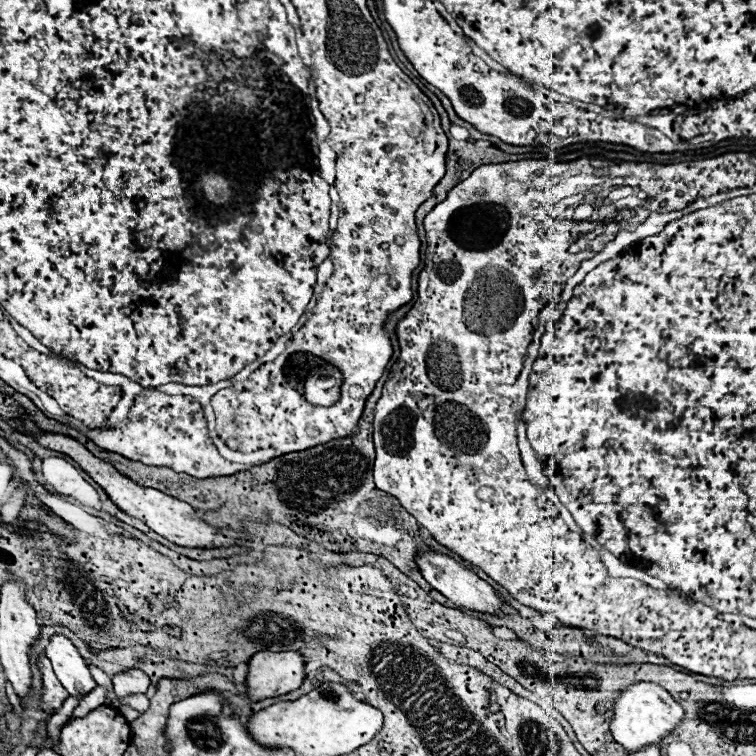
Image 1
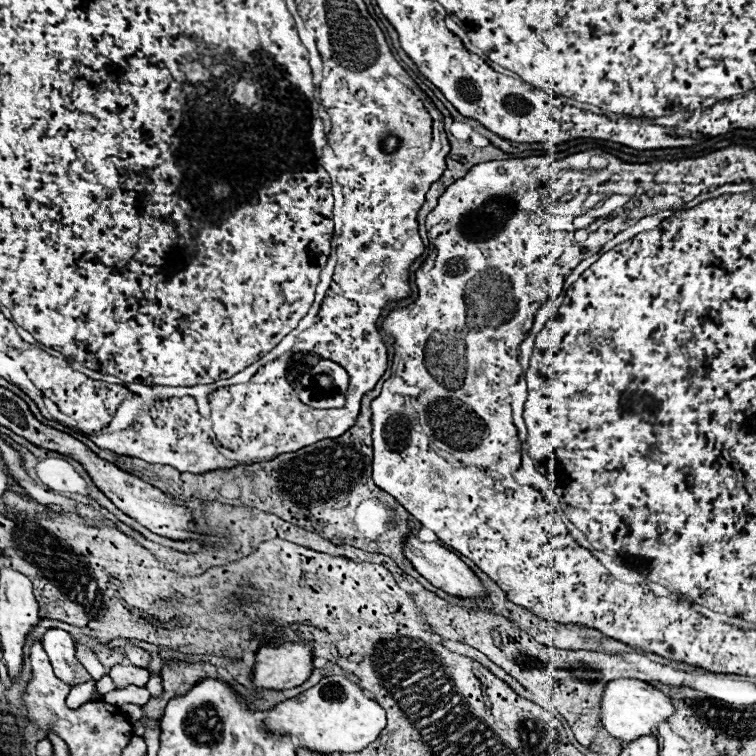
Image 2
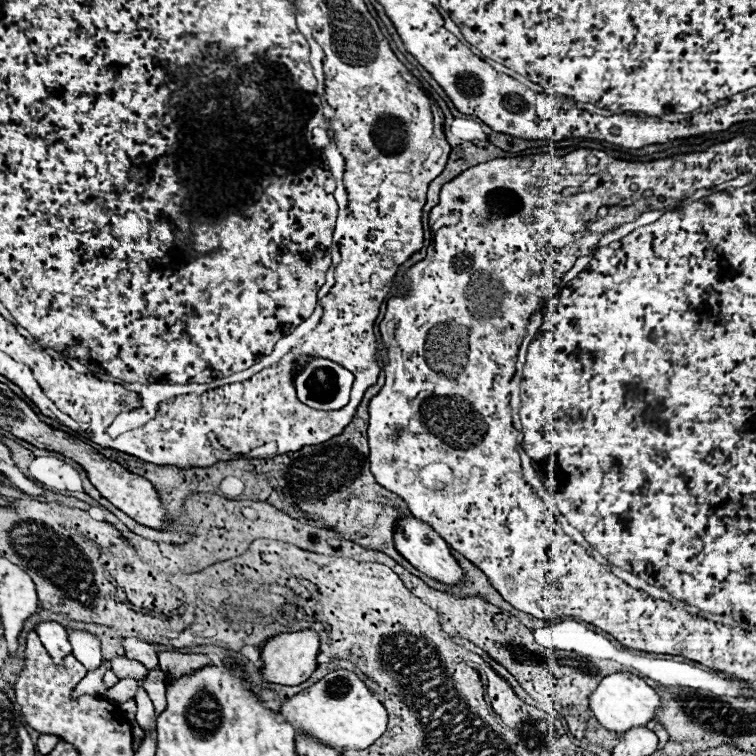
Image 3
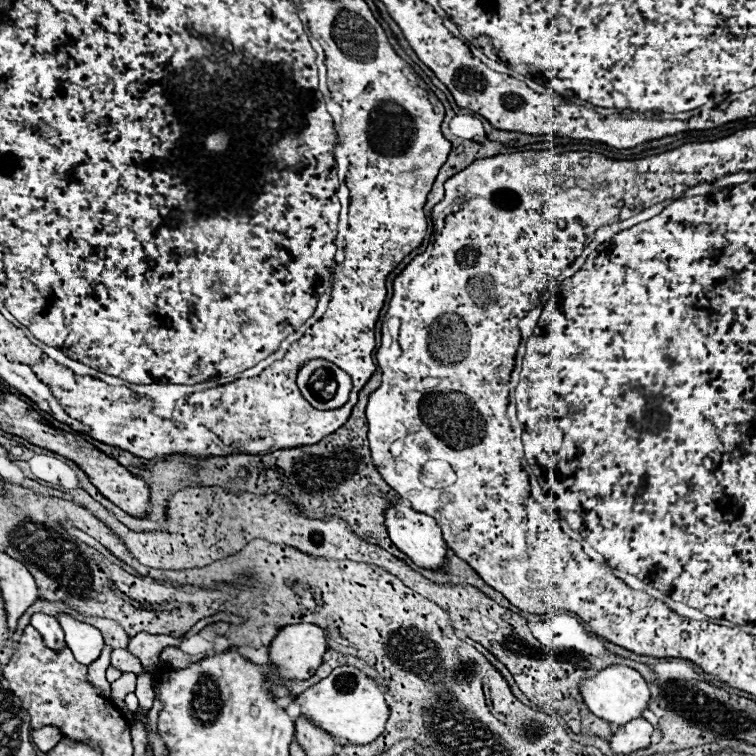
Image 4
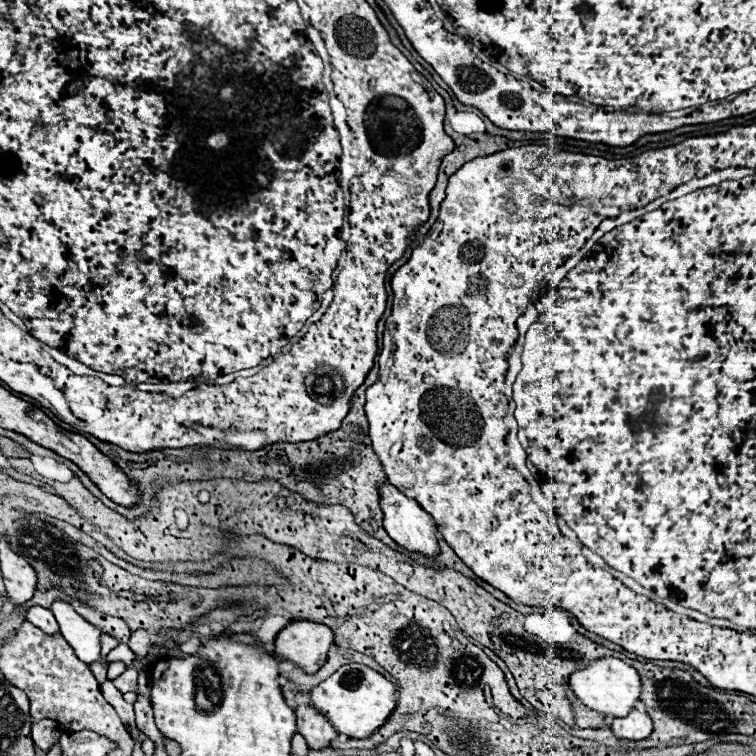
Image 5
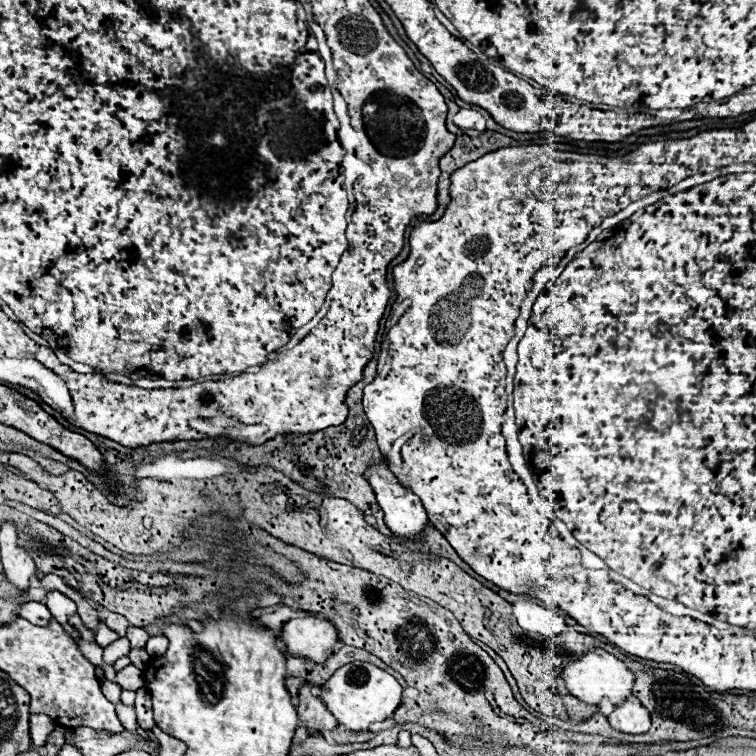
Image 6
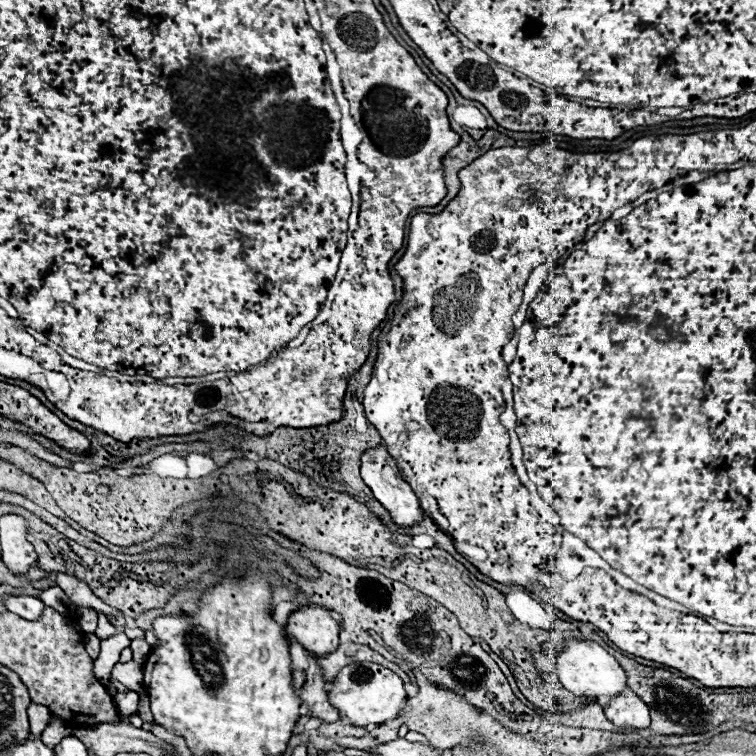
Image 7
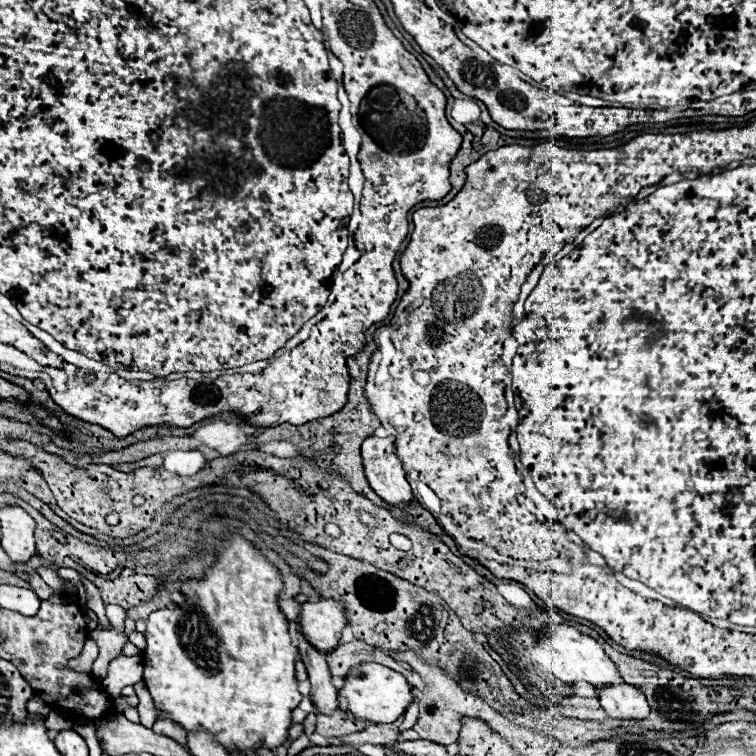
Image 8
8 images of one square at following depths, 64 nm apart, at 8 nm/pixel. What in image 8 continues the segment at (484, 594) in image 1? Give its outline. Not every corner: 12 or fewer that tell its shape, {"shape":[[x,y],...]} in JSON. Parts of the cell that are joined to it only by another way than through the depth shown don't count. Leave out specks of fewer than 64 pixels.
{"shape":[[394,436],[362,442],[364,472],[392,506],[414,500]]}

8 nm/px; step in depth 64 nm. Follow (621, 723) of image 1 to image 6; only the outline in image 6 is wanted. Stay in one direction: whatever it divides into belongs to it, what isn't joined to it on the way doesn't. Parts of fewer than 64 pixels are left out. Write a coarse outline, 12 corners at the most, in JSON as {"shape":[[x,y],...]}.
{"shape":[[602,648],[572,656],[562,678],[594,706],[632,694],[632,672]]}

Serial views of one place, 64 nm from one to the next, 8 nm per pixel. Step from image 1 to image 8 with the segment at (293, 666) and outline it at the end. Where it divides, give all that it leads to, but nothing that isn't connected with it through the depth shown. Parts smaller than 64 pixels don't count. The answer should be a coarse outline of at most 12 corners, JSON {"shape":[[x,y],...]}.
{"shape":[[340,600],[304,602],[298,616],[306,640],[324,652],[348,624]]}

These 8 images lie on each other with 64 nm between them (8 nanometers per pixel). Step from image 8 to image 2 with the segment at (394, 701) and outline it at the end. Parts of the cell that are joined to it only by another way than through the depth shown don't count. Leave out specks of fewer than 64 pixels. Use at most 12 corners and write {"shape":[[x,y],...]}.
{"shape":[[348,676],[266,712],[314,752],[360,752],[386,712]]}

